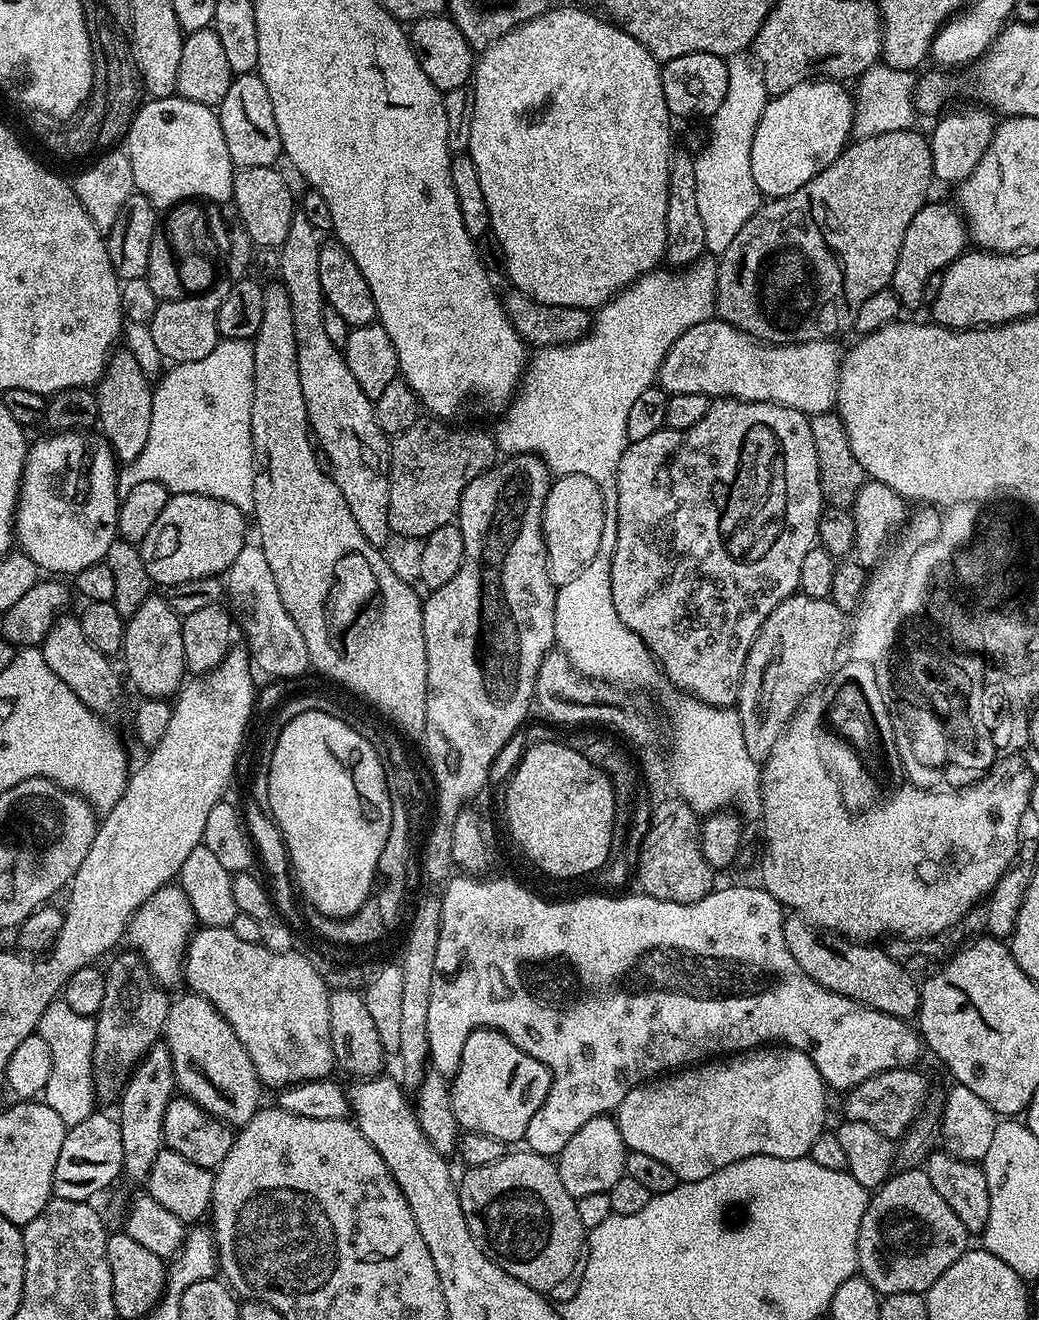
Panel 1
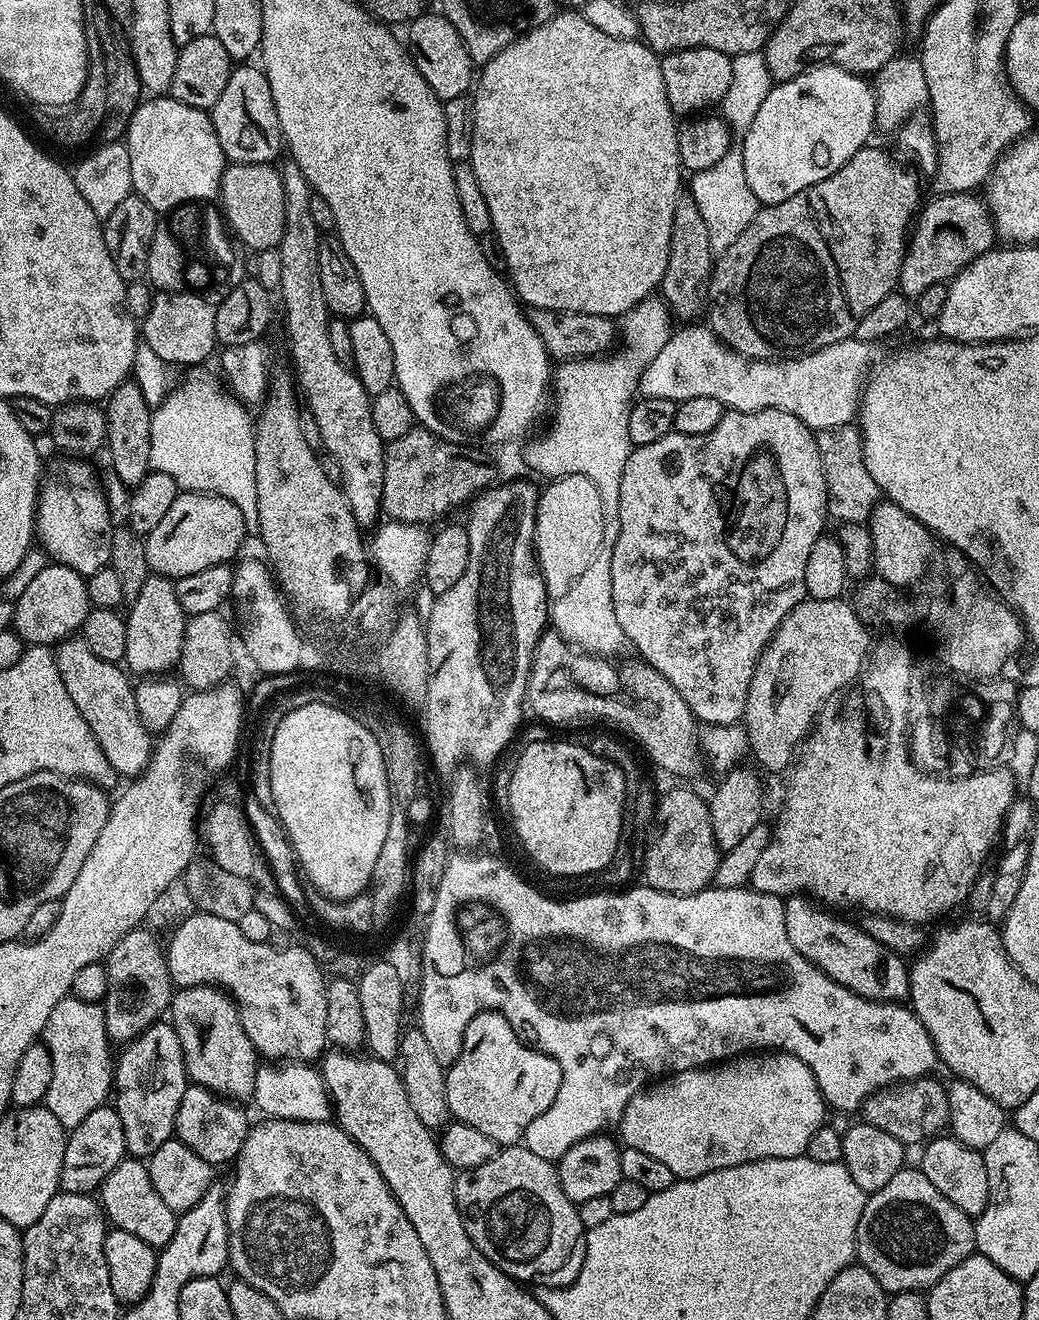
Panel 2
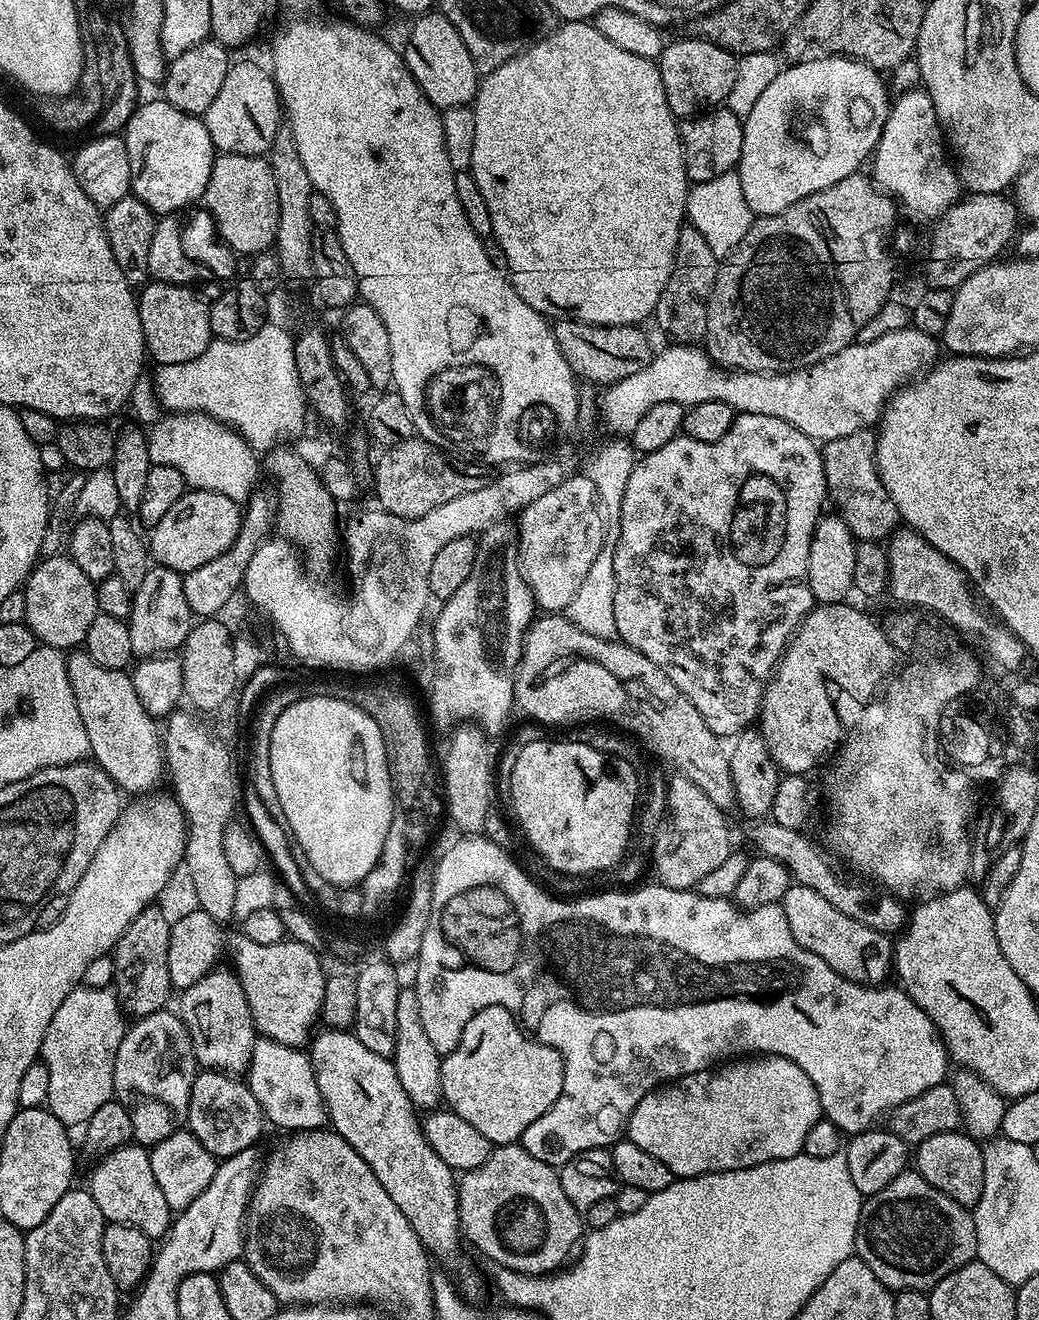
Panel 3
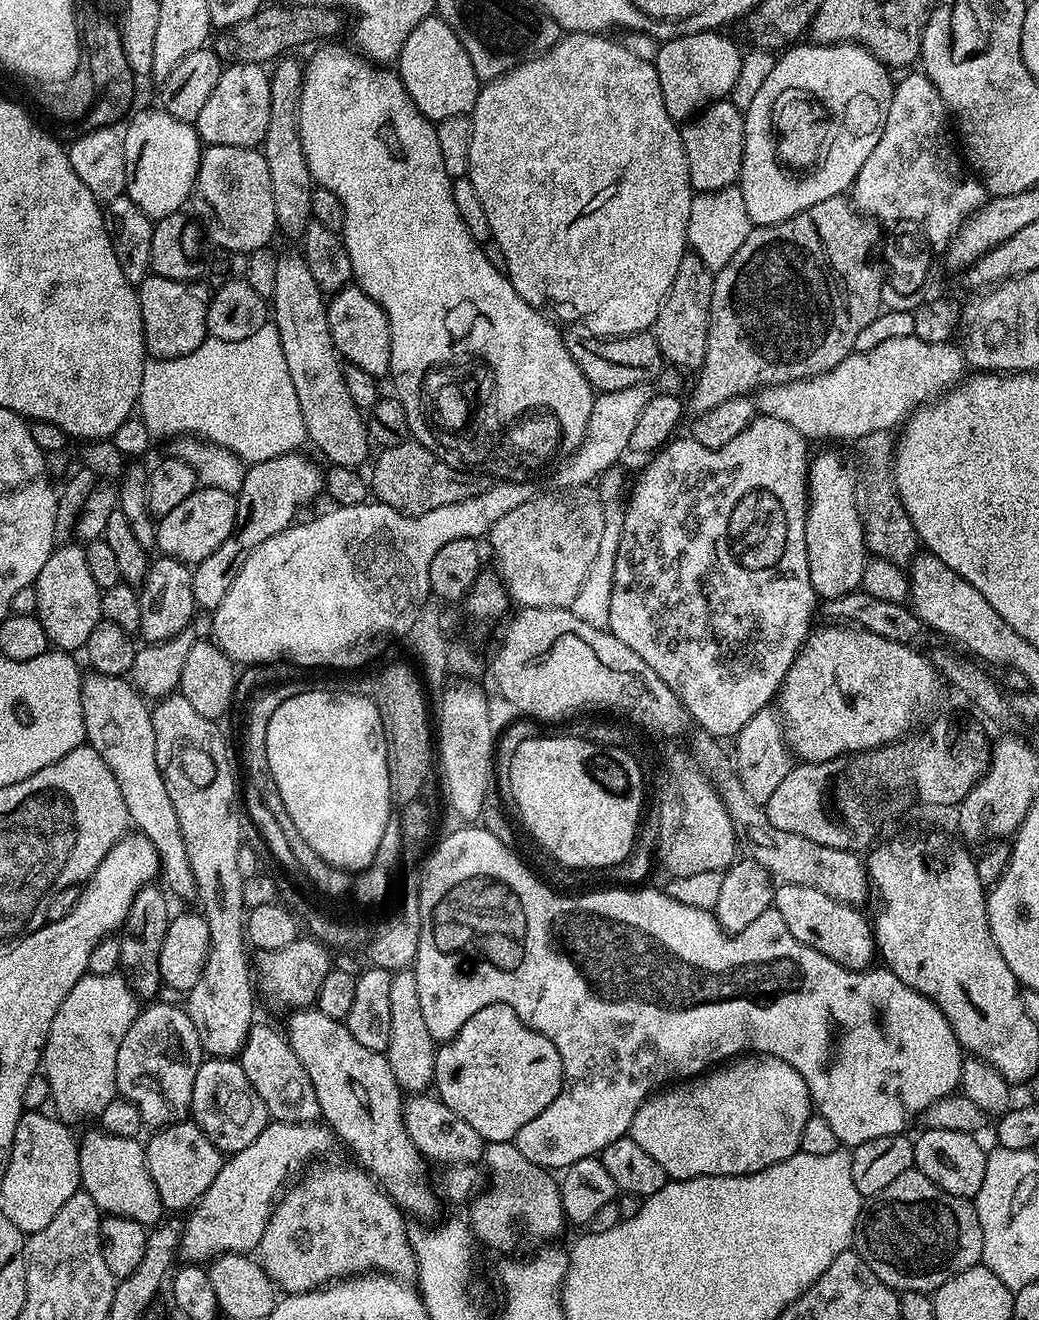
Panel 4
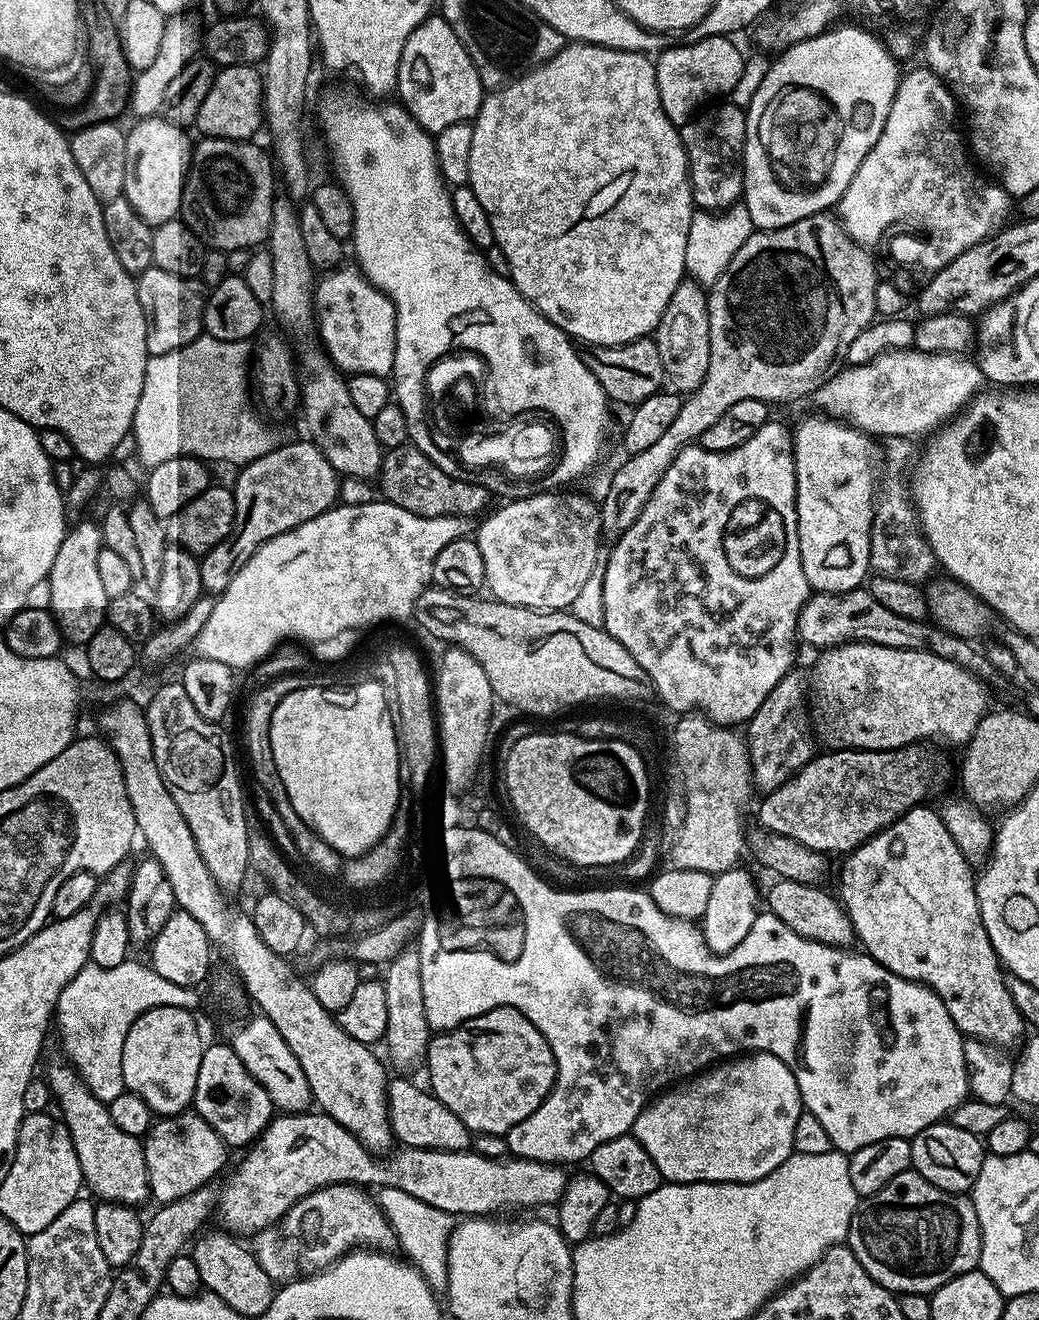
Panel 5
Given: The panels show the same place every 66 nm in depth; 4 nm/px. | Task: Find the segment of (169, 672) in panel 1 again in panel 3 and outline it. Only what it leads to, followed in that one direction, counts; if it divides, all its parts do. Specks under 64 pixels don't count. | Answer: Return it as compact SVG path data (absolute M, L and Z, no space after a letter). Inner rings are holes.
M149 567L142 586L132 594L132 609L126 621L130 630L130 646L133 657L163 656L183 649L190 634L194 617L186 603L186 594L182 591L183 575L169 568Z

